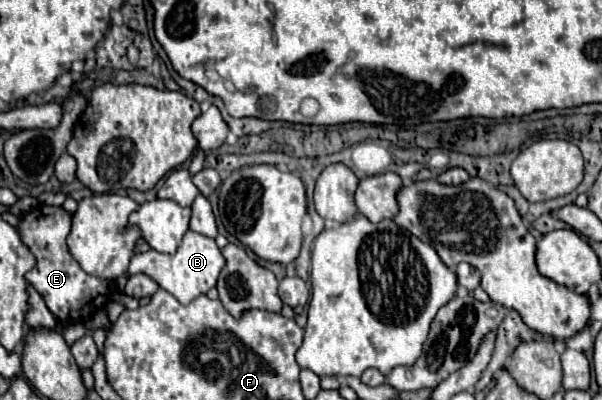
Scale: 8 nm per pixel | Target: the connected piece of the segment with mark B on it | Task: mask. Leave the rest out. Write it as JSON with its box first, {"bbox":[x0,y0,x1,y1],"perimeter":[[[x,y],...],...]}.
{"bbox":[130,231,226,303],"perimeter":[[[188,231],[184,235],[182,245],[178,247],[176,255],[166,255],[166,253],[158,253],[154,249],[148,249],[144,253],[136,253],[130,261],[130,275],[134,273],[144,273],[148,277],[152,277],[162,289],[166,289],[168,293],[172,293],[180,303],[190,303],[192,299],[196,299],[198,295],[206,293],[208,289],[212,289],[218,281],[218,275],[222,271],[222,267],[226,265],[226,259],[222,257],[218,245],[214,239],[204,237],[200,233]]]}

